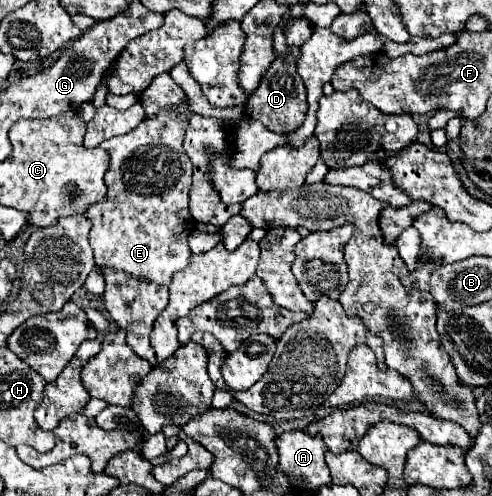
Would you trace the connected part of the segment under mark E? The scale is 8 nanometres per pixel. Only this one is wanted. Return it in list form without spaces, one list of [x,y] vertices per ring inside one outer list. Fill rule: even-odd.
[[[182,100],[178,106],[160,110],[154,118],[146,118],[128,134],[104,140],[100,146],[110,154],[110,168],[106,172],[108,194],[104,202],[92,204],[86,210],[86,218],[92,222],[90,246],[94,250],[94,260],[100,270],[124,270],[132,278],[148,280],[158,286],[170,286],[172,276],[184,270],[192,258],[188,248],[188,236],[196,228],[188,210],[188,190],[192,184],[192,162],[182,148],[182,140],[188,128],[188,120],[194,112],[190,110],[190,100]]]

